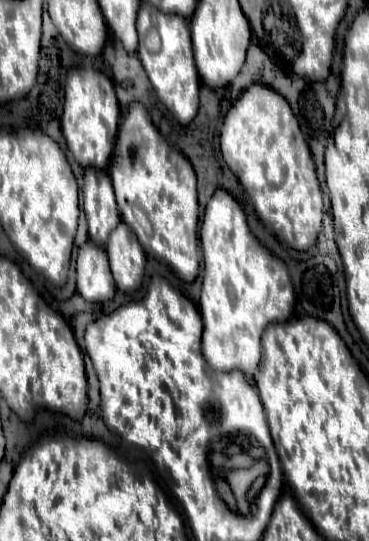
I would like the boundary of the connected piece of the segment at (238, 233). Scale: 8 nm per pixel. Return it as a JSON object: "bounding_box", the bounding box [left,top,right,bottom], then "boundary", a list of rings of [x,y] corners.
{"bounding_box":[199,189,295,377],"boundary":[[[217,189],[209,199],[203,215],[203,225],[199,231],[201,251],[203,251],[203,287],[199,299],[199,313],[203,317],[203,339],[201,353],[211,369],[215,371],[243,371],[245,377],[255,377],[263,351],[261,351],[261,335],[271,323],[285,323],[295,305],[293,283],[287,273],[285,263],[271,255],[261,243],[253,237],[247,227],[247,219],[239,203],[223,189]]]}

